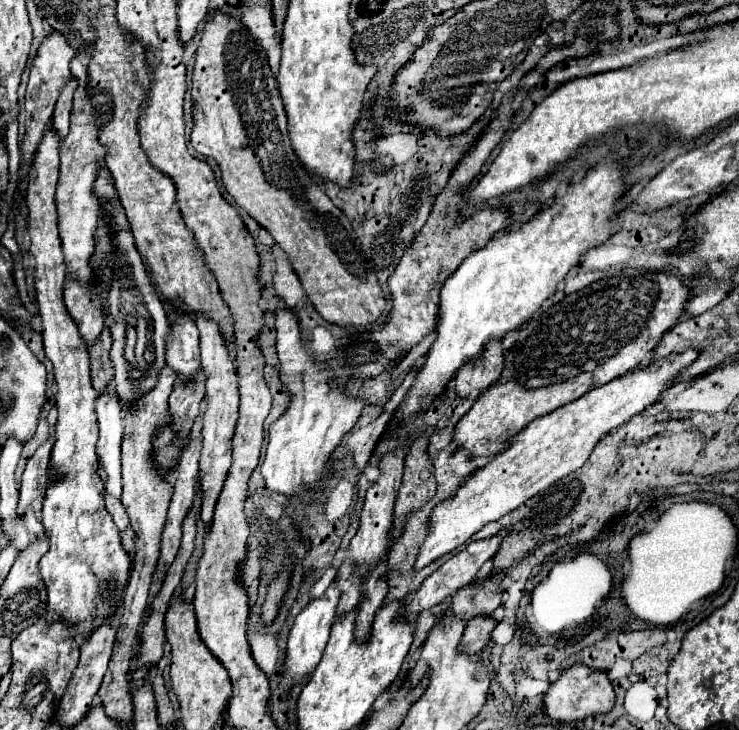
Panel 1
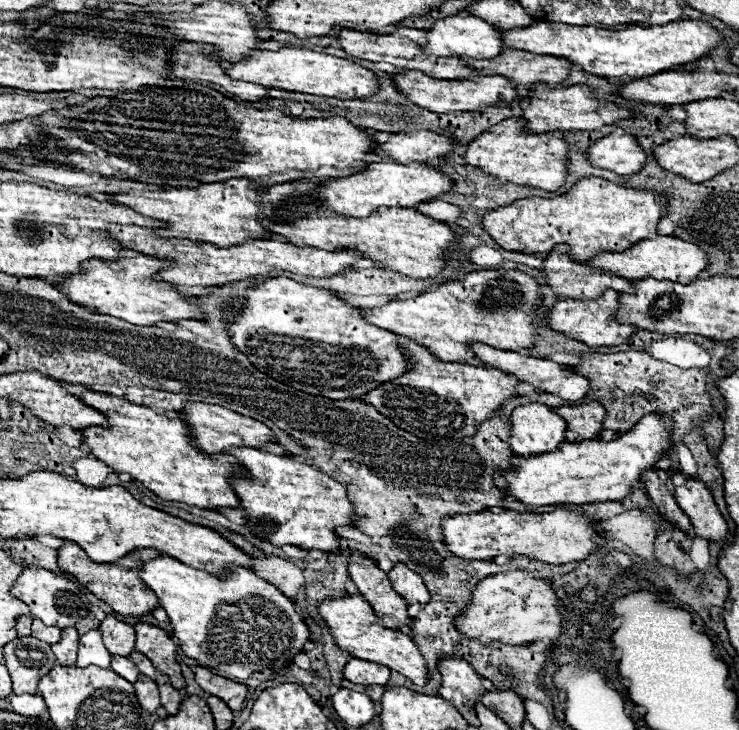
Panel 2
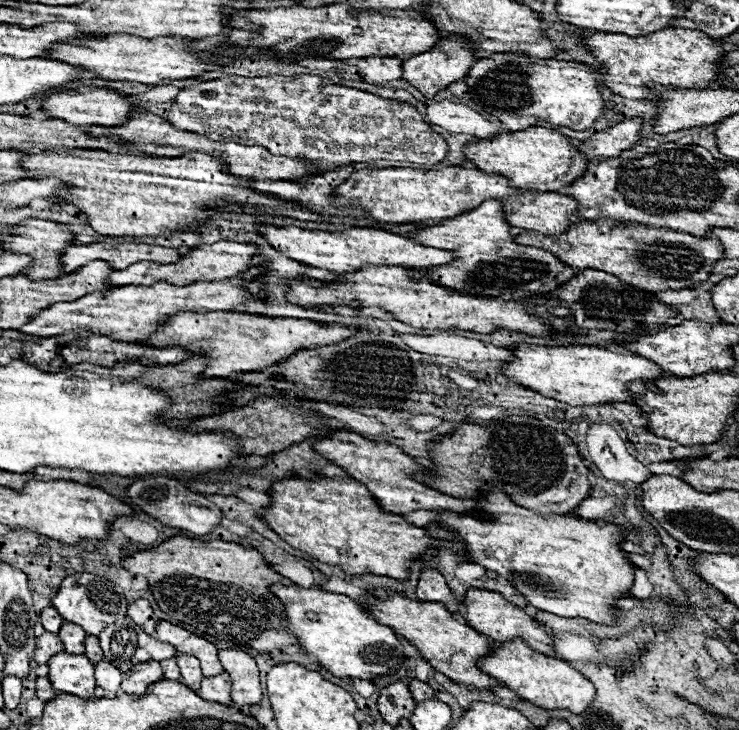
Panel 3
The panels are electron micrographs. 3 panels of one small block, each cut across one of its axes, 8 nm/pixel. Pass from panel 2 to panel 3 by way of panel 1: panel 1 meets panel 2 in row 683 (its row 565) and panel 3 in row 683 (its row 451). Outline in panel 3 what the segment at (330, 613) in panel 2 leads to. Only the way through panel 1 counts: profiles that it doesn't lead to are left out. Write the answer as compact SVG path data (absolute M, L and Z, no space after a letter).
M516 638L514 642L498 644L494 648L494 654L482 660L482 668L486 668L490 676L506 684L510 690L520 694L524 700L540 708L548 708L548 710L564 708L574 714L582 714L586 708L590 708L590 704L596 698L594 684L588 678L584 678L578 670L574 670L566 660L550 658L540 652L534 652L522 638Z

